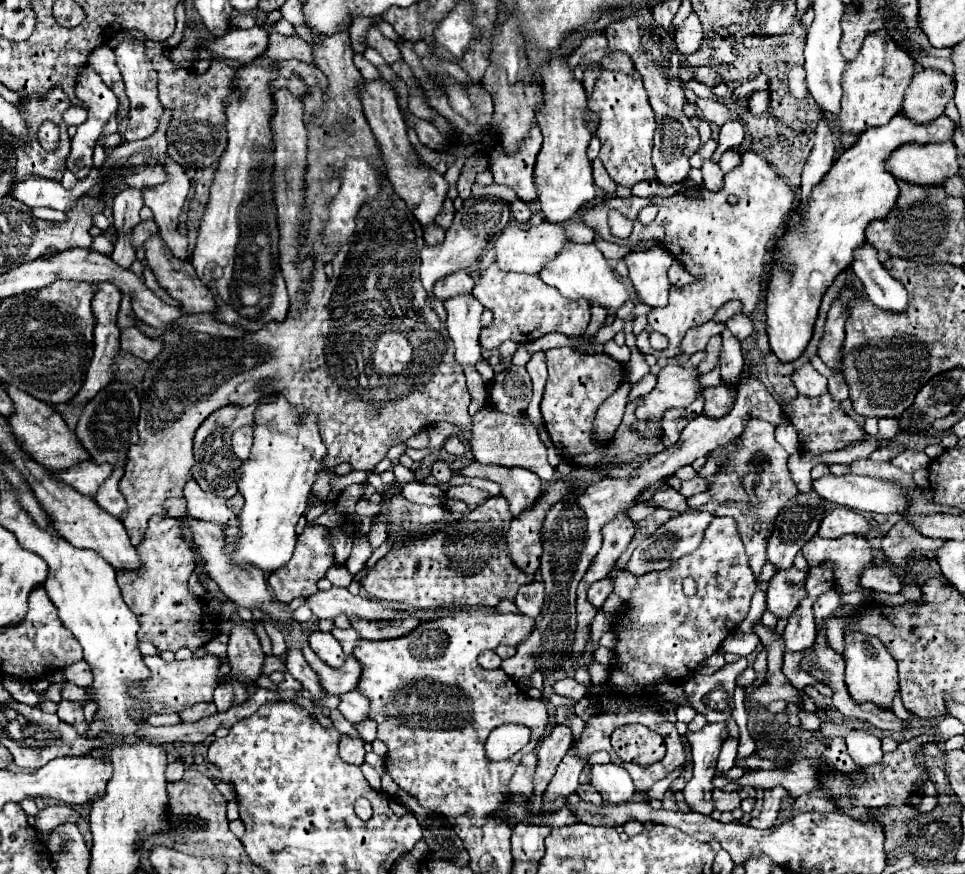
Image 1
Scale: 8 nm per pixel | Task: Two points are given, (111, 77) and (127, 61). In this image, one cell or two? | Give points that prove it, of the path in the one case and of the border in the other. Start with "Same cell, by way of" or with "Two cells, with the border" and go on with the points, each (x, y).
Two cells, with the border (114, 51), (116, 62), (118, 68), (120, 69), (120, 74), (125, 86), (125, 93), (129, 100), (129, 116), (125, 120)

